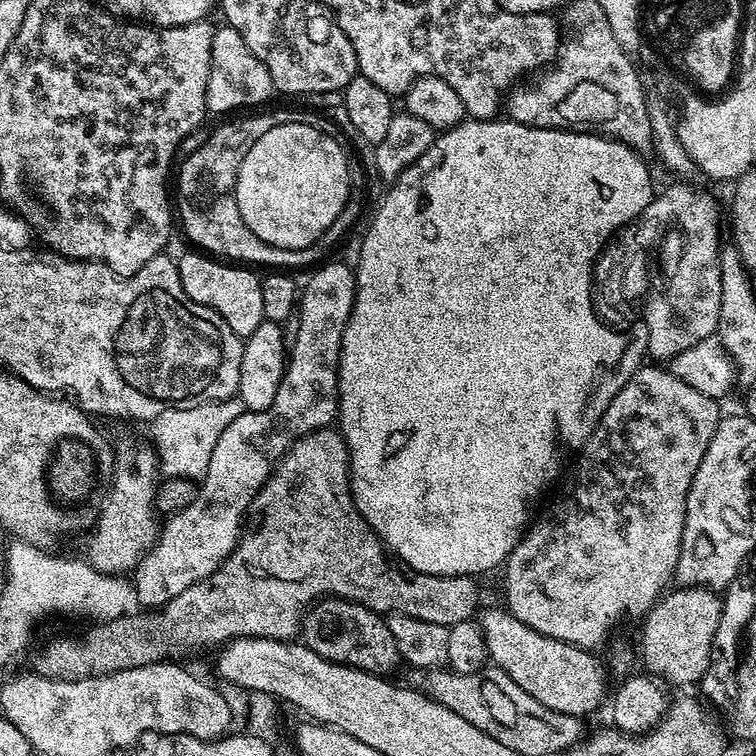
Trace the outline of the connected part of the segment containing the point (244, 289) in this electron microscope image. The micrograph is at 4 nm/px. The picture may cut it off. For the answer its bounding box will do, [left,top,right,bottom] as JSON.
[179,252,264,338]

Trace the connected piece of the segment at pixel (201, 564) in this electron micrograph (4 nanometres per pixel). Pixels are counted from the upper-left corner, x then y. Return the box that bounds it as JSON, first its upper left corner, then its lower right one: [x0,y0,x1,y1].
[134,262,356,610]

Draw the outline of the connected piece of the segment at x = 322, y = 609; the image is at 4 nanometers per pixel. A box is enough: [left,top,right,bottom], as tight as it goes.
[302,598,401,674]

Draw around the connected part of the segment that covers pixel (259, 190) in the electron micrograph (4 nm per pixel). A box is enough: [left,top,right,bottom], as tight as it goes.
[234,124,351,250]

